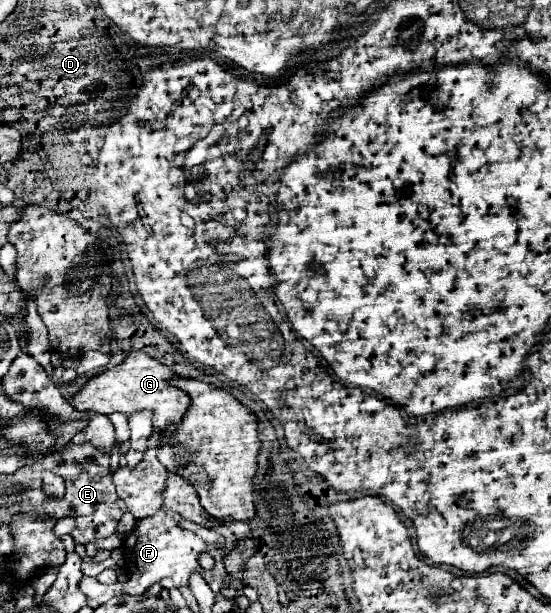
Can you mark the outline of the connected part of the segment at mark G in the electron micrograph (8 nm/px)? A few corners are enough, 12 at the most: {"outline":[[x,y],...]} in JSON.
{"outline":[[144,351],[92,377],[80,411],[152,409],[156,429],[178,425],[190,397],[176,373]]}

